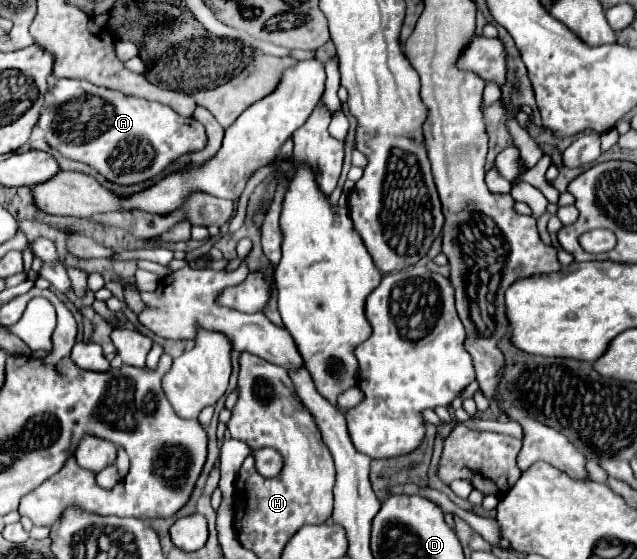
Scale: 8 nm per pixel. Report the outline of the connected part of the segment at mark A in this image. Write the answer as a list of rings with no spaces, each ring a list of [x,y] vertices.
[[[58,79],[56,85],[50,87],[48,97],[44,97],[44,109],[40,113],[38,125],[46,131],[46,143],[54,151],[62,153],[66,159],[82,161],[84,165],[92,167],[106,181],[114,185],[146,183],[152,177],[160,175],[162,169],[166,169],[178,157],[204,149],[208,141],[204,125],[200,125],[194,117],[188,117],[188,119],[180,117],[172,107],[162,105],[158,101],[128,97],[124,93],[118,93],[106,87],[96,87],[88,81],[78,81],[74,95],[64,97],[64,93],[60,93],[60,79]]]

